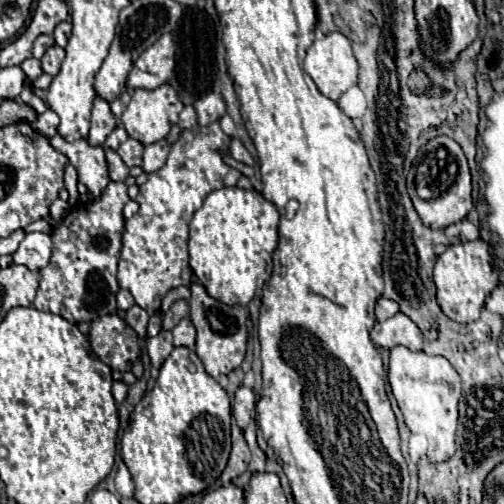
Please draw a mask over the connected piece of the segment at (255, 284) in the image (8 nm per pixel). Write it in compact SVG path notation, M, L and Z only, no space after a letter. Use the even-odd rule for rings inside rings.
M224 186L212 190L204 204L194 212L190 220L190 266L198 282L208 290L208 294L224 304L248 304L256 288L260 288L272 276L272 252L278 244L278 220L280 214L272 202L268 202L258 190Z

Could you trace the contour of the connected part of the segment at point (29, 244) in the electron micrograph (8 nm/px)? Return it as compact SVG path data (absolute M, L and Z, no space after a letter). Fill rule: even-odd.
M30 232L20 242L18 250L14 252L14 262L28 266L30 270L40 270L50 262L52 240L44 232Z

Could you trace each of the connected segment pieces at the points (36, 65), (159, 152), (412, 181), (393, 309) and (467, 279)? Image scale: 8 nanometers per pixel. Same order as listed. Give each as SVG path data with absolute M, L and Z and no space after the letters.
M34 56L32 58L26 58L22 64L22 70L26 72L26 74L32 74L32 78L30 80L36 80L40 74L42 74L42 68L40 68L40 60L36 60Z
M162 138L160 142L154 142L152 146L146 146L144 148L144 166L142 170L144 172L156 172L164 166L166 158L168 158L168 152L170 152L170 144L166 138Z
M436 136L418 150L414 166L408 172L408 194L420 220L428 228L446 228L466 218L474 206L472 182L466 156L456 140L448 136Z
M384 296L378 298L378 302L376 302L376 318L378 320L386 320L386 318L394 316L396 312L398 312L398 304L396 302L392 302L392 300L384 298Z
M482 240L448 246L434 264L434 284L438 306L450 320L474 322L480 316L486 296L498 286L498 274L490 256L490 246Z

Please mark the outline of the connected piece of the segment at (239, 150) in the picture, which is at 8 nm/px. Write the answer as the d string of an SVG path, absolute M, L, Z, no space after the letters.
M232 138L232 140L230 140L228 152L230 152L230 156L232 156L234 160L238 160L238 162L242 162L242 164L248 164L248 166L255 165L254 158L248 154L248 150L244 148L244 144L242 144L238 138Z

